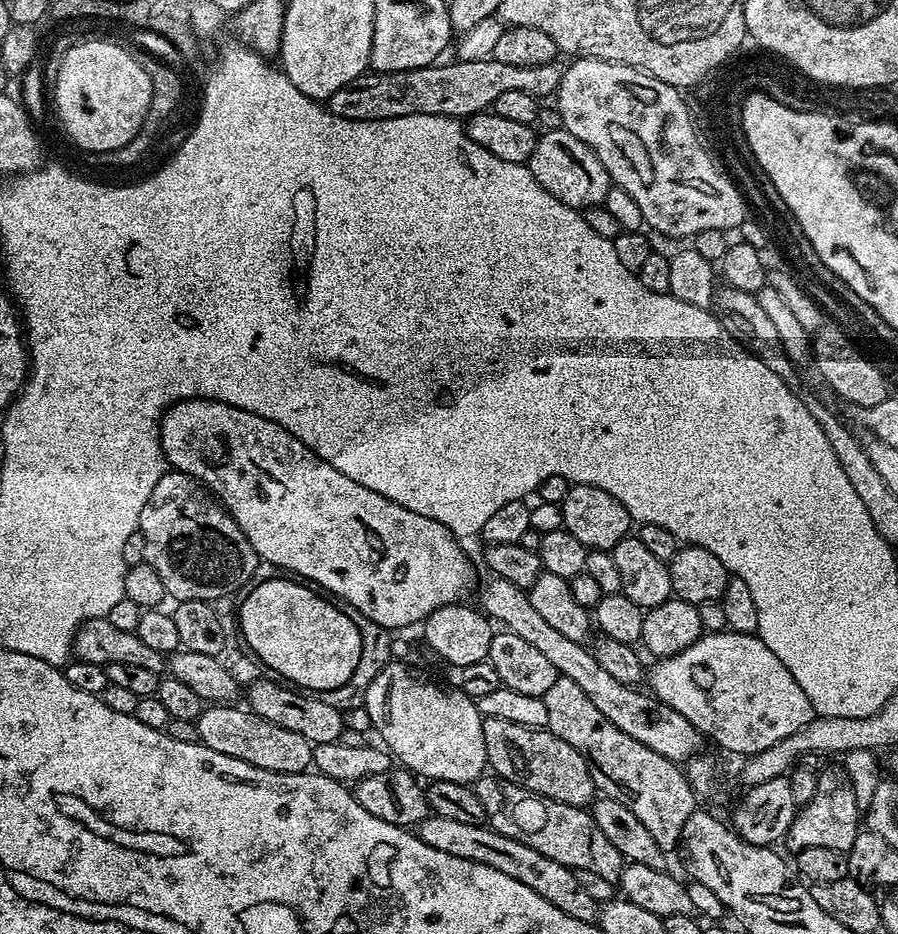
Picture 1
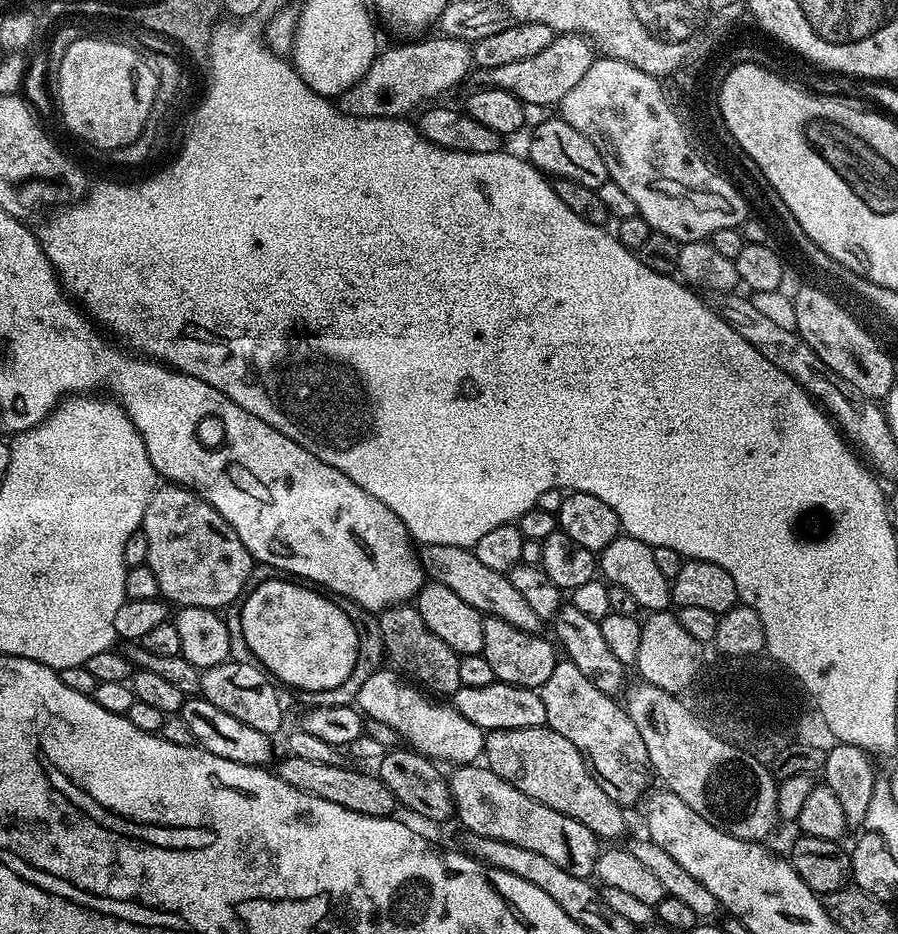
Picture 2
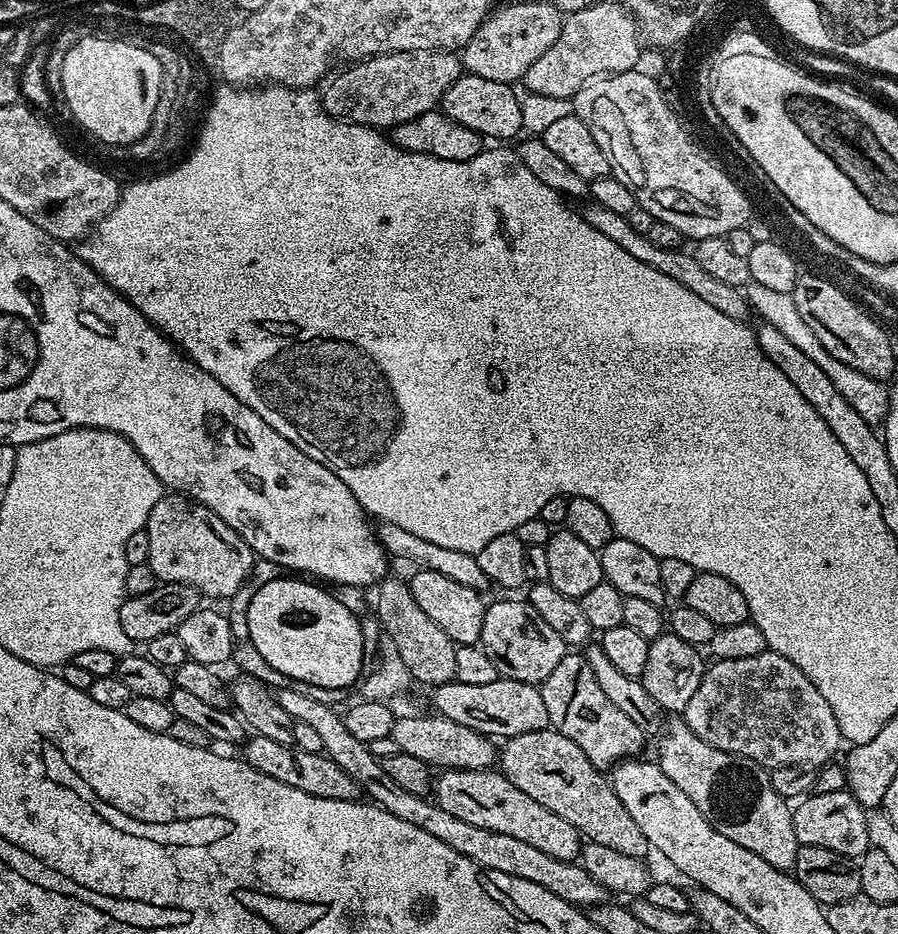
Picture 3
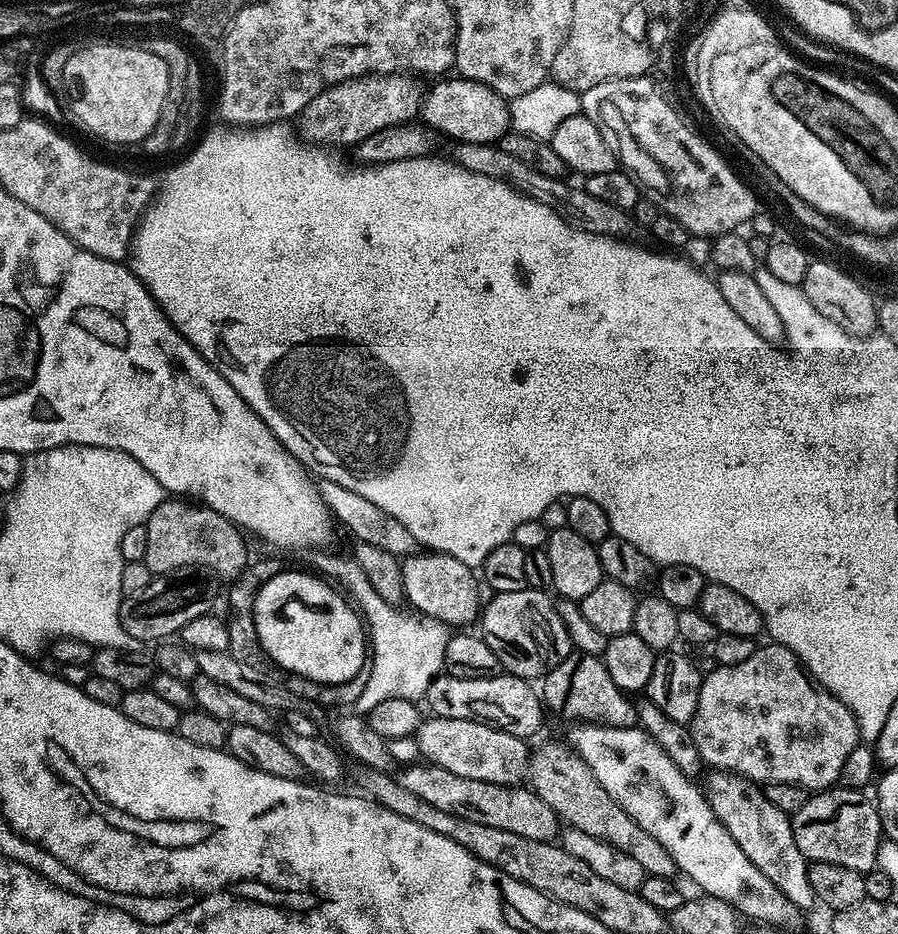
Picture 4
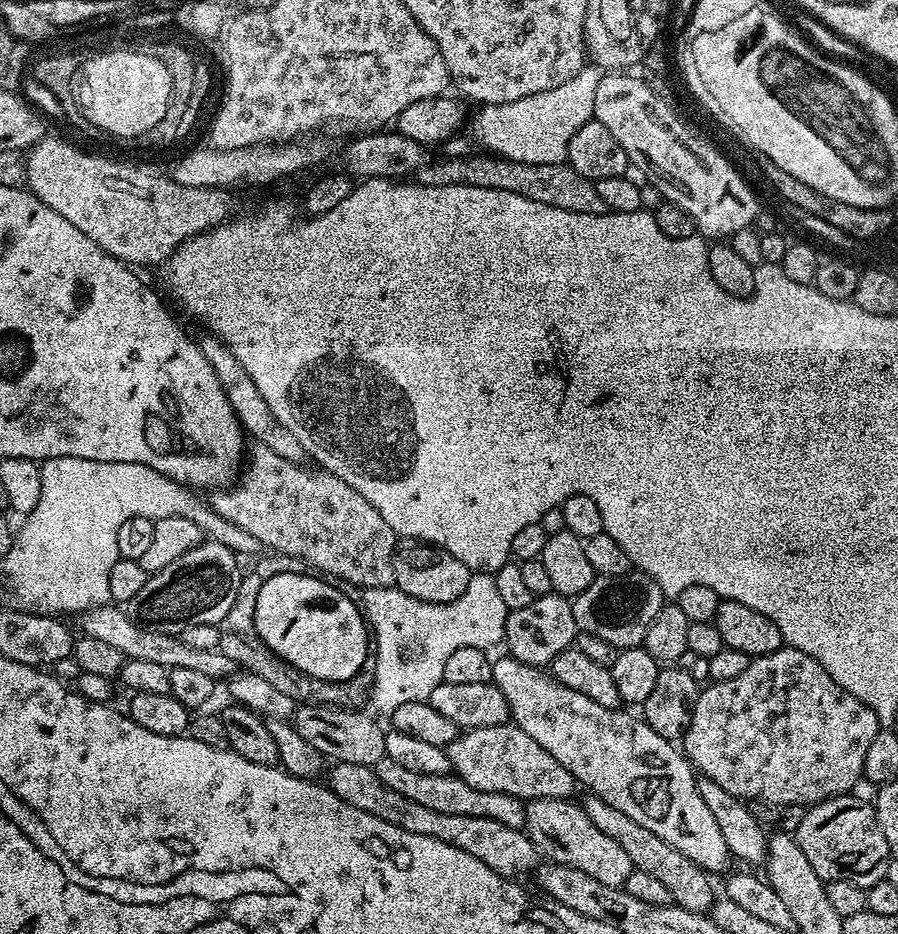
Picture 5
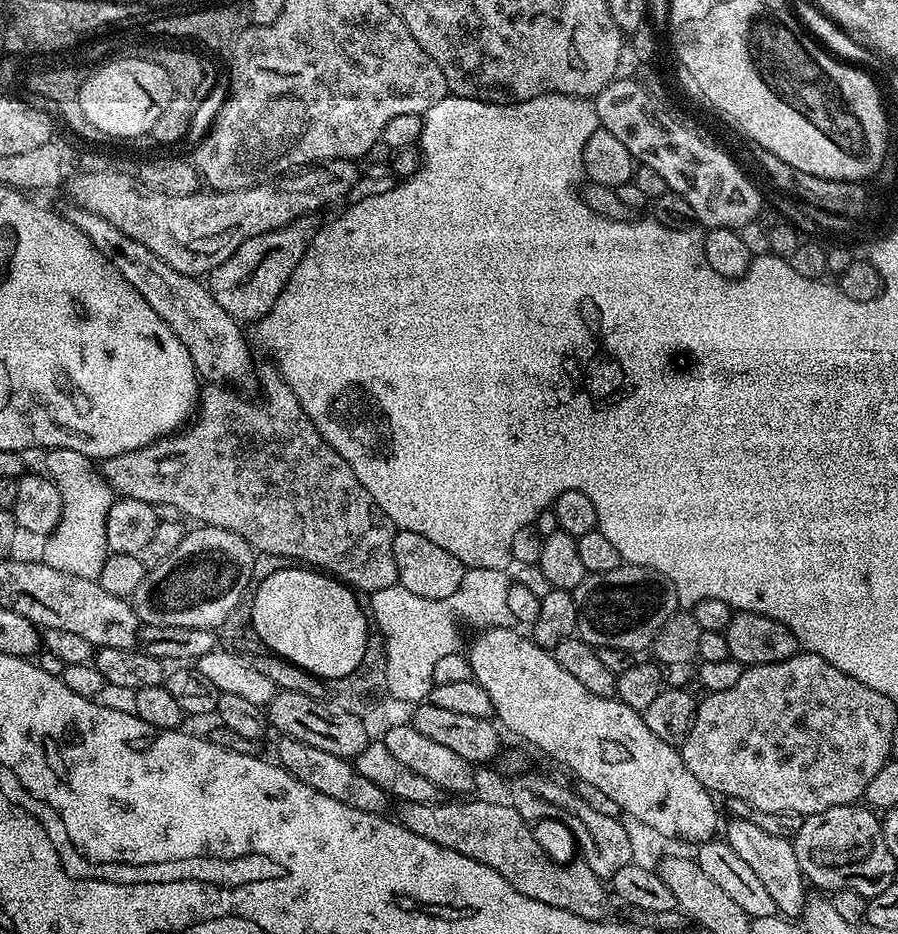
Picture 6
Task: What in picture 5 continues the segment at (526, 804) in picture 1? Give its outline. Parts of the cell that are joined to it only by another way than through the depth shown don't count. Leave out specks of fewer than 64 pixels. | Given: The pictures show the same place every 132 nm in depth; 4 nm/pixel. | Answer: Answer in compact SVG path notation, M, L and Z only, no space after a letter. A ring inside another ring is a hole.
M384 756L375 766L378 778L390 786L390 790L398 790L398 794L406 794L413 802L426 806L429 810L438 810L438 814L466 814L470 818L494 818L511 828L520 828L524 822L524 804L515 796L507 796L501 792L479 792L474 786L467 784L462 777L455 774L417 774L414 770L406 770L406 766L398 766L394 758Z

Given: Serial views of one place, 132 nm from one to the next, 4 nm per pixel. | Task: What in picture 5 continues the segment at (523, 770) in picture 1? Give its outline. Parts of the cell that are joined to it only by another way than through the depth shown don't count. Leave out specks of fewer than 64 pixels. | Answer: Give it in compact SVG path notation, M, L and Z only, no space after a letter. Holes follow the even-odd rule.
M588 794L585 797L585 800L582 800L584 813L603 832L610 834L610 838L614 838L614 842L618 842L618 846L622 846L622 850L626 850L635 871L645 872L658 878L658 882L662 882L662 886L666 886L666 890L672 892L673 901L678 906L682 906L686 910L705 913L711 909L714 895L712 896L712 884L708 881L711 880L709 873L699 868L694 862L690 862L690 858L686 858L686 854L674 850L674 846L662 842L650 830L638 826L638 822L634 822L634 818L626 818L626 814L622 814L622 810L614 810L605 800L599 800L597 796Z

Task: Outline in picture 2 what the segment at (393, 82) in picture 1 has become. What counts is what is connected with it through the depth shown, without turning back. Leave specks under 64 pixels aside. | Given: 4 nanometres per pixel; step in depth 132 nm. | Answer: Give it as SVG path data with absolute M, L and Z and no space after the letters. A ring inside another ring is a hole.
M567 34L553 35L550 46L534 58L522 58L522 62L510 62L507 66L494 66L483 73L483 83L489 88L501 88L513 94L525 104L537 103L538 106L556 106L578 82L582 82L586 70L590 70L594 59L594 48L582 36Z

